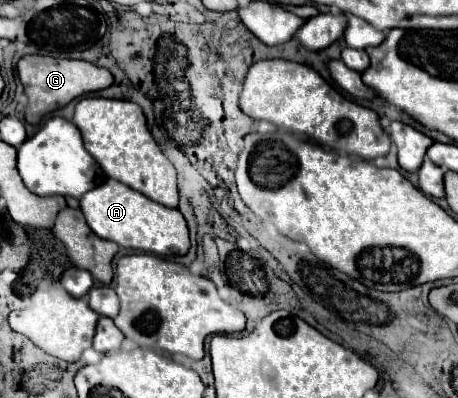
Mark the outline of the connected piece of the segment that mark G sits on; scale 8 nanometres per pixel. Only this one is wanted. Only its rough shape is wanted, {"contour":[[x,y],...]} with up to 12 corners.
{"contour":[[25,55],[17,75],[37,125],[113,75],[89,61]]}

